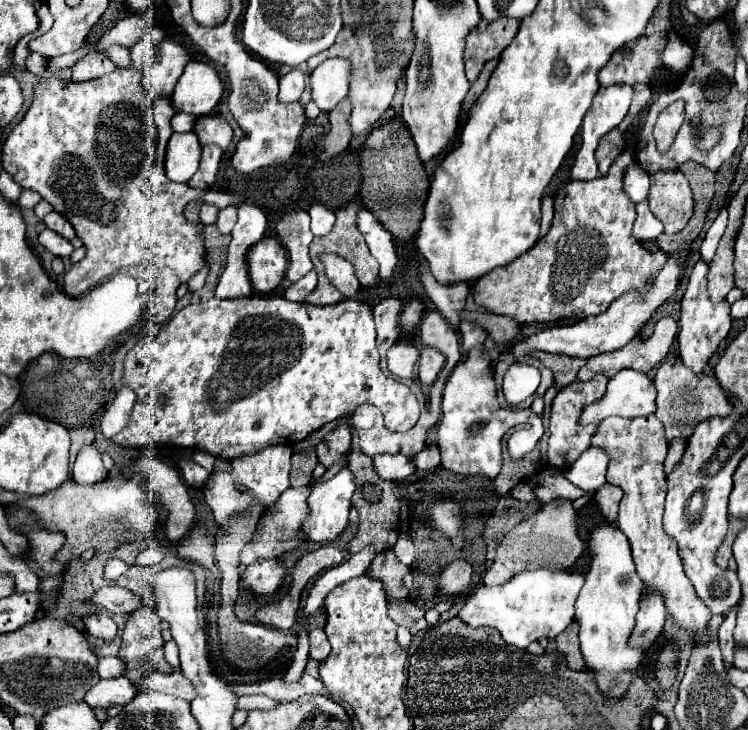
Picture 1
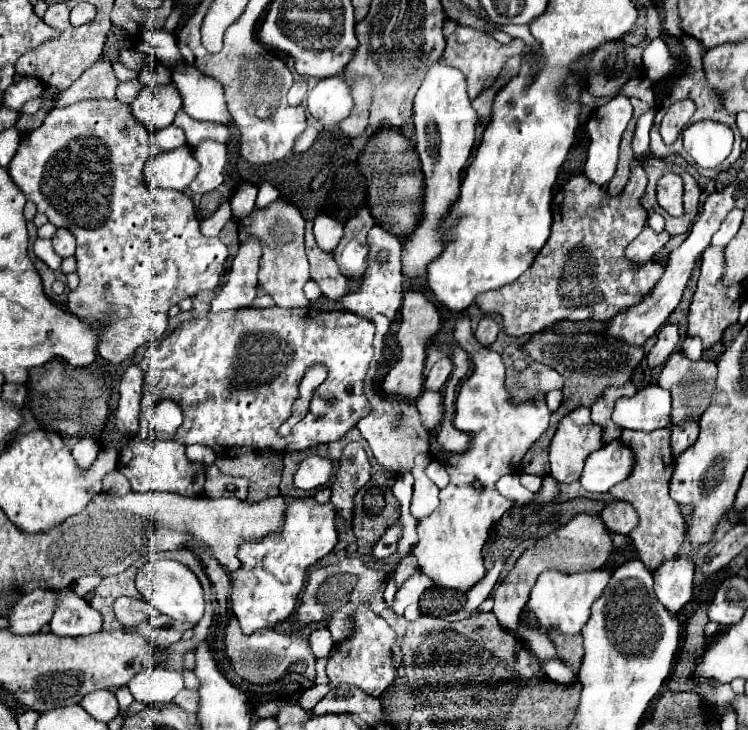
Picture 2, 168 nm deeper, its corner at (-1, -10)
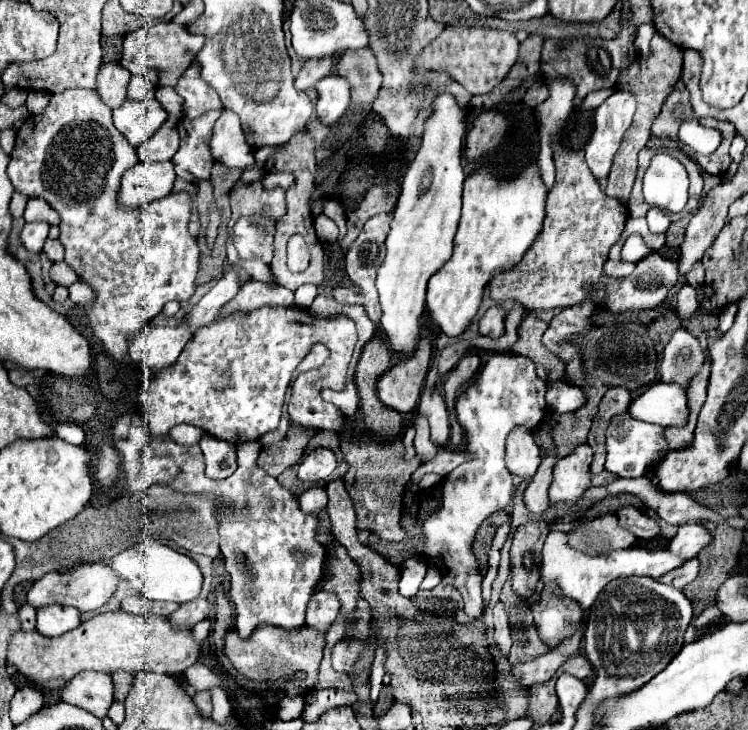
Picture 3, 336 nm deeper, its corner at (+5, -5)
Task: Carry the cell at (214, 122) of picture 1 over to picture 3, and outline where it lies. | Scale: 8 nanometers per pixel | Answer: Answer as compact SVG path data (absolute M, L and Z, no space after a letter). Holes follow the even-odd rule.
M190 65L176 85L176 93L184 97L184 115L196 119L208 111L222 109L222 101L214 89L200 77L198 65Z

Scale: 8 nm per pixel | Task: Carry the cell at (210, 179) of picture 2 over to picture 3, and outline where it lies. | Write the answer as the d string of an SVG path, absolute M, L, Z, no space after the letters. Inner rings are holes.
M220 111L206 113L206 117L198 117L194 121L190 119L180 121L186 135L180 137L180 149L172 159L178 177L190 183L210 177L214 159L210 155L208 141L212 137L212 127L216 123L216 117L220 117Z

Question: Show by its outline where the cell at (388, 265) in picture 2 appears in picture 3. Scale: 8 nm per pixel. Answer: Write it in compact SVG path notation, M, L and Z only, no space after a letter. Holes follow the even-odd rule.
M380 213L376 217L372 217L362 233L358 235L358 239L352 243L352 247L346 251L344 255L344 265L346 265L346 273L350 277L350 281L354 283L354 287L340 287L340 289L334 289L334 299L338 303L344 303L344 305L362 305L368 313L368 317L378 323L380 321L380 303L378 303L378 293L376 293L376 285L374 285L374 279L376 279L376 271L378 267L382 265L384 261L384 239L388 235L388 229L390 229L390 221L392 221L392 215L390 213Z

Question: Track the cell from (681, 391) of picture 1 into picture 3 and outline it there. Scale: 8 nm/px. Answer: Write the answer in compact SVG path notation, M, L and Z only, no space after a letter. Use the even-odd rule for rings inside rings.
M680 327L664 349L658 373L664 383L676 383L686 389L704 361L706 355L698 339Z

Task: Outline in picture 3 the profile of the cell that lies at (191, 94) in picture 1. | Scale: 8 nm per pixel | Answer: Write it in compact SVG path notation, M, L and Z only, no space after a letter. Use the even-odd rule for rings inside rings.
M222 109L222 115L214 125L210 137L210 153L214 161L228 167L248 169L254 163L252 149L248 147L244 131L240 127L240 119L228 109Z

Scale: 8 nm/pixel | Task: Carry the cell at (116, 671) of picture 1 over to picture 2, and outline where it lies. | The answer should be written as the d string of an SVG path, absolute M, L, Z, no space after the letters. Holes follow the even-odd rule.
M120 686L120 688L116 688L116 690L114 690L114 694L116 694L116 698L118 698L120 712L124 712L124 710L134 702L134 698L132 698L132 694L130 694L128 686Z

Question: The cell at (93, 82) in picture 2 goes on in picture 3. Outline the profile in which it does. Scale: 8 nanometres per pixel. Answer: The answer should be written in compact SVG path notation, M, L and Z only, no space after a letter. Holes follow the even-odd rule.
M108 63L108 65L102 65L102 69L98 73L96 91L108 107L116 109L118 105L122 105L128 99L128 95L126 95L128 83L130 83L130 73L122 65Z

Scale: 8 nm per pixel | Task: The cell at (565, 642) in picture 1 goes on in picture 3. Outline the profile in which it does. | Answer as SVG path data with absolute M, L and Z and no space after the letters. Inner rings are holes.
M542 589L542 601L534 605L534 623L540 639L552 649L560 645L582 623L582 609L576 601L554 593L554 589Z

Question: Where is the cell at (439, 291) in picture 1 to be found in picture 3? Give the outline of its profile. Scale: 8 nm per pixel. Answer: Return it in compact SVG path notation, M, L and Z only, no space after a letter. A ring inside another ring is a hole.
M492 355L486 365L480 369L476 381L472 383L472 387L466 389L466 393L462 393L458 397L456 403L456 413L458 413L458 421L460 425L466 429L466 451L472 455L472 459L468 463L462 463L460 467L456 467L442 485L442 503L438 507L436 513L432 513L426 523L422 525L424 531L424 555L430 559L432 565L436 567L444 567L442 571L442 583L456 587L462 597L464 597L464 613L470 615L472 619L478 619L484 613L484 599L482 599L482 591L480 591L480 583L482 583L482 575L478 571L478 563L476 557L470 549L472 539L476 529L480 527L480 523L492 515L498 509L504 509L510 501L512 501L512 475L506 469L504 463L504 447L506 447L506 437L508 433L518 427L518 425L526 425L528 429L536 429L538 423L542 421L542 417L546 415L546 383L536 375L534 371L534 363L528 357L522 355Z

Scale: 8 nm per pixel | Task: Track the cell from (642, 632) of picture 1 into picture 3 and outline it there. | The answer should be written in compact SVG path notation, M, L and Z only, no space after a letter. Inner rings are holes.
M686 523L680 527L678 535L670 541L670 551L680 557L694 557L706 545L712 543L712 533L702 523Z

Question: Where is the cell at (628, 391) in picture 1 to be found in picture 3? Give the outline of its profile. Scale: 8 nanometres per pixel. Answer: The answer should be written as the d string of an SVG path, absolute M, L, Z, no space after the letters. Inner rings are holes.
M676 383L650 385L628 407L628 413L640 421L662 427L682 427L688 421L688 395Z

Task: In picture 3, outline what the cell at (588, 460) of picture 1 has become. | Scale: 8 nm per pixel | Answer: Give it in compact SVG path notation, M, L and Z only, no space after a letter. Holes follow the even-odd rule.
M622 413L618 417L612 417L608 429L606 429L606 447L608 447L608 459L606 459L606 471L618 475L618 477L642 477L646 471L650 471L654 465L658 465L666 455L668 445L664 439L664 427L642 423L630 413Z

